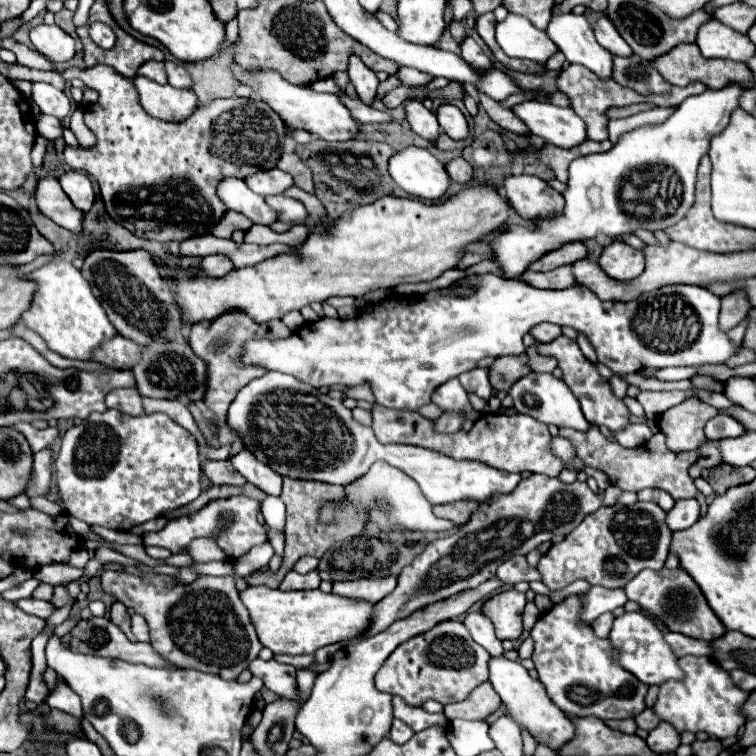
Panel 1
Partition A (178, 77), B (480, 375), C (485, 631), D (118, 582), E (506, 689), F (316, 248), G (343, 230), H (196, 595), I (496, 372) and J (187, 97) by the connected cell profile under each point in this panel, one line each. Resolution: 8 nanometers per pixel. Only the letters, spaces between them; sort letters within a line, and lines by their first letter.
A
B
C
D H
E
F G
I
J

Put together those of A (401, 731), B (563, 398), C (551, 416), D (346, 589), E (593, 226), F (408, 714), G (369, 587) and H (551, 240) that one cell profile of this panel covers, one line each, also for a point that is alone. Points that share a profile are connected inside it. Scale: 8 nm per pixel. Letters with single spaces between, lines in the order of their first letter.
A
B C
D G
E H
F

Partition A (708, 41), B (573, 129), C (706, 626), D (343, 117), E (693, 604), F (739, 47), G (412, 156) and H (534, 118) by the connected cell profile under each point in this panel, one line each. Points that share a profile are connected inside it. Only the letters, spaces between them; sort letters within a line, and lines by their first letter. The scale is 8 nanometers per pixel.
A F
B H
C E
D
G

